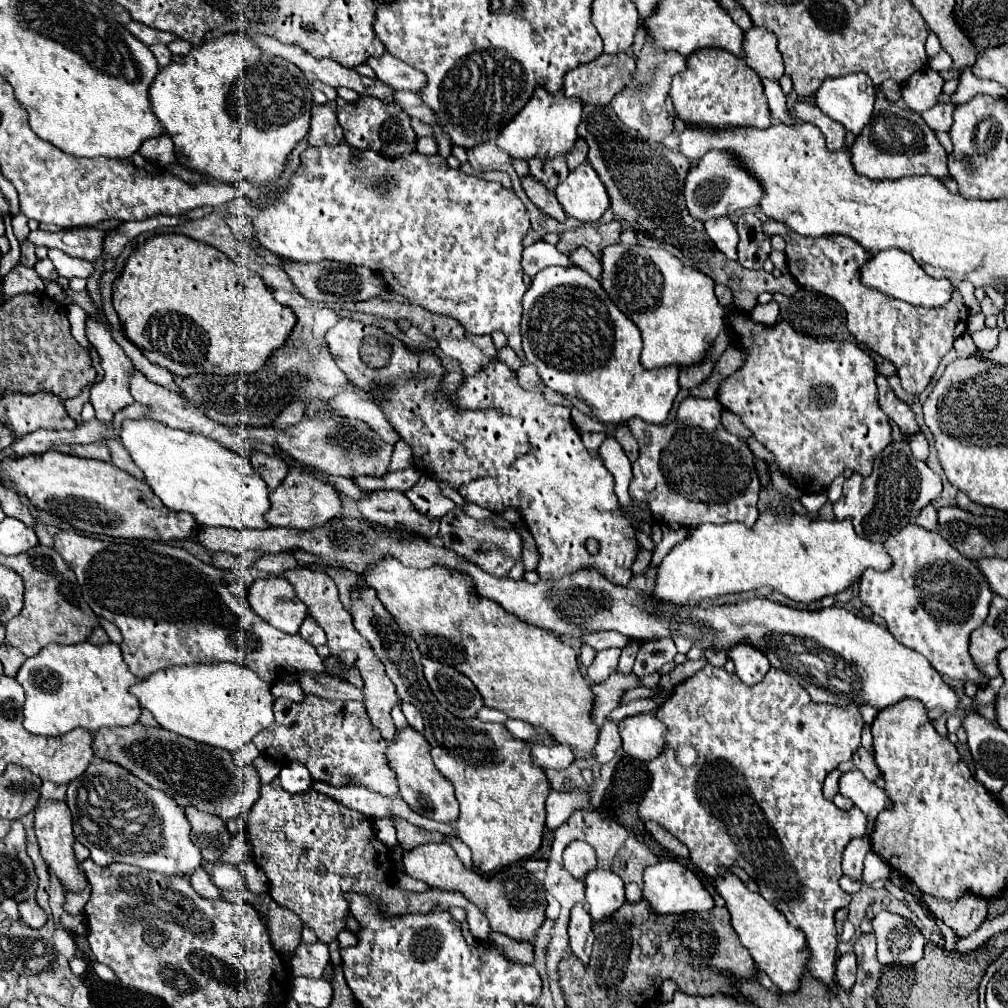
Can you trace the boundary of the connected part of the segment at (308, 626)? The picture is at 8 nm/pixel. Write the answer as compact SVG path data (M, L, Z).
M308 615L304 619L304 623L300 625L300 631L298 631L300 637L304 637L308 643L312 643L314 647L320 647L326 643L326 633L322 631L322 627Z

